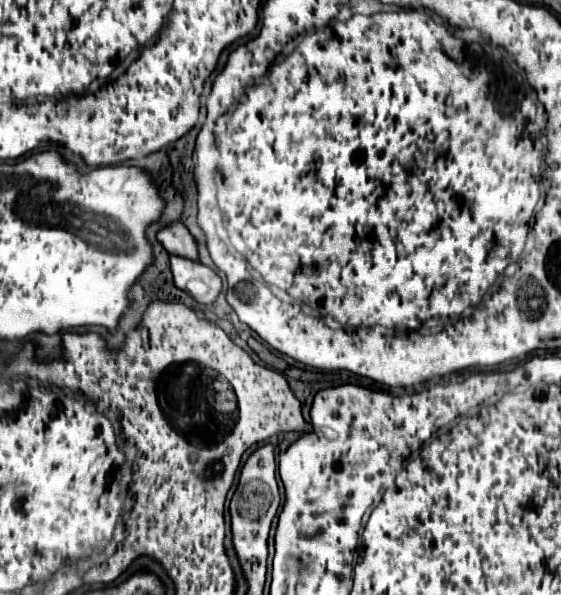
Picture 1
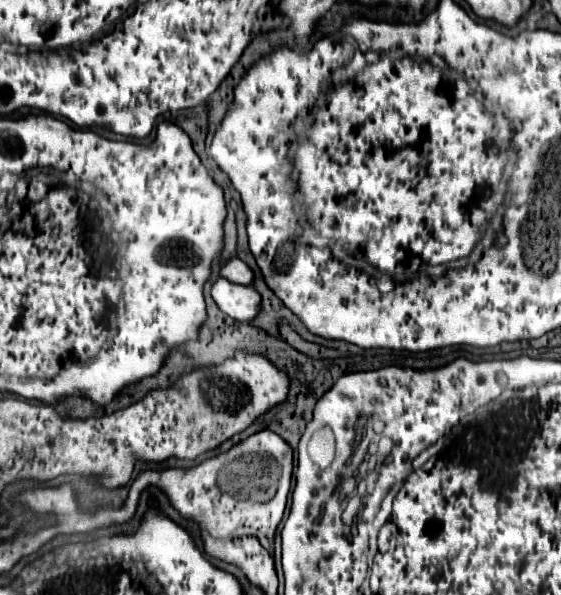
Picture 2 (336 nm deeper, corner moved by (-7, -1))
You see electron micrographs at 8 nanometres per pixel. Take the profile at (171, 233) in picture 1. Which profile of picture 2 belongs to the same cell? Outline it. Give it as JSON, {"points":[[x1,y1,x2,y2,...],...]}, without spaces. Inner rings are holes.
{"points":[[233,256,233,258,229,258,225,264,221,264,219,274,221,274,223,278,235,282,235,284,245,284,245,286,249,286,251,280,253,280,253,272,251,272,249,266,247,266,243,260,239,260,237,256]]}

